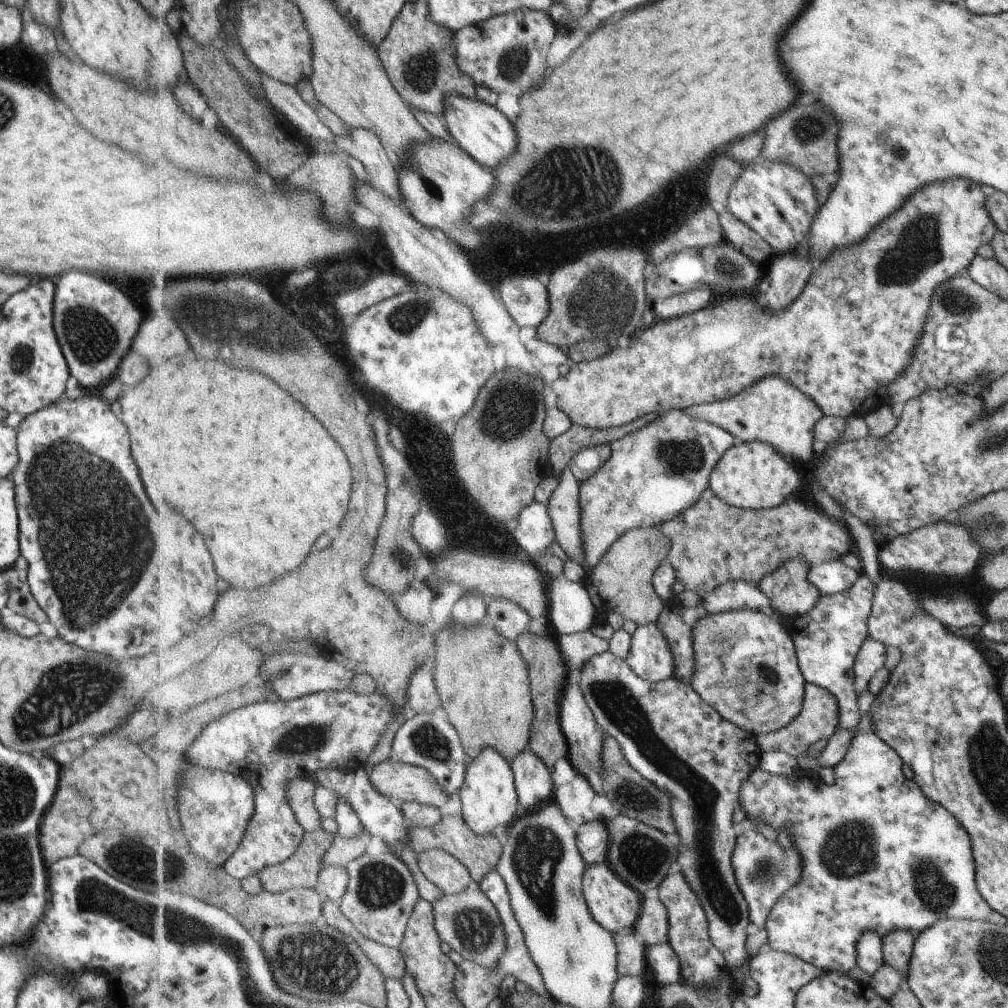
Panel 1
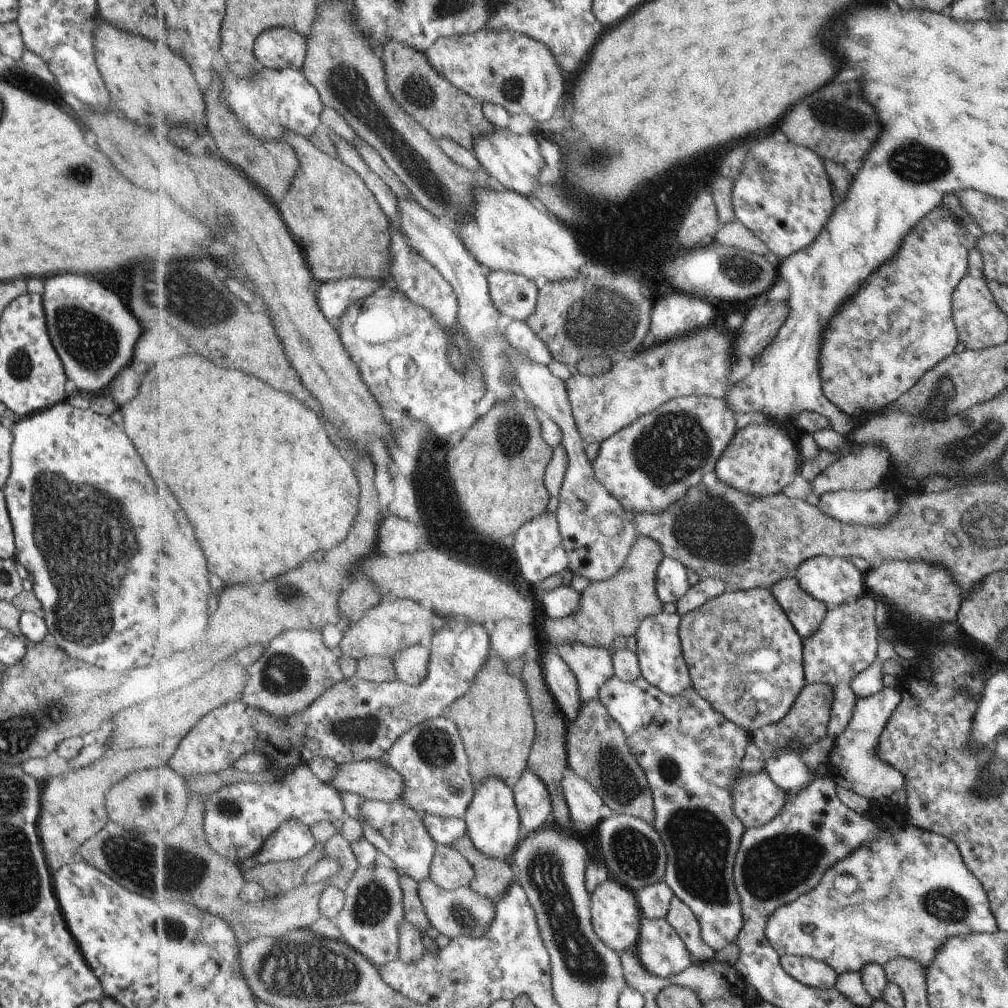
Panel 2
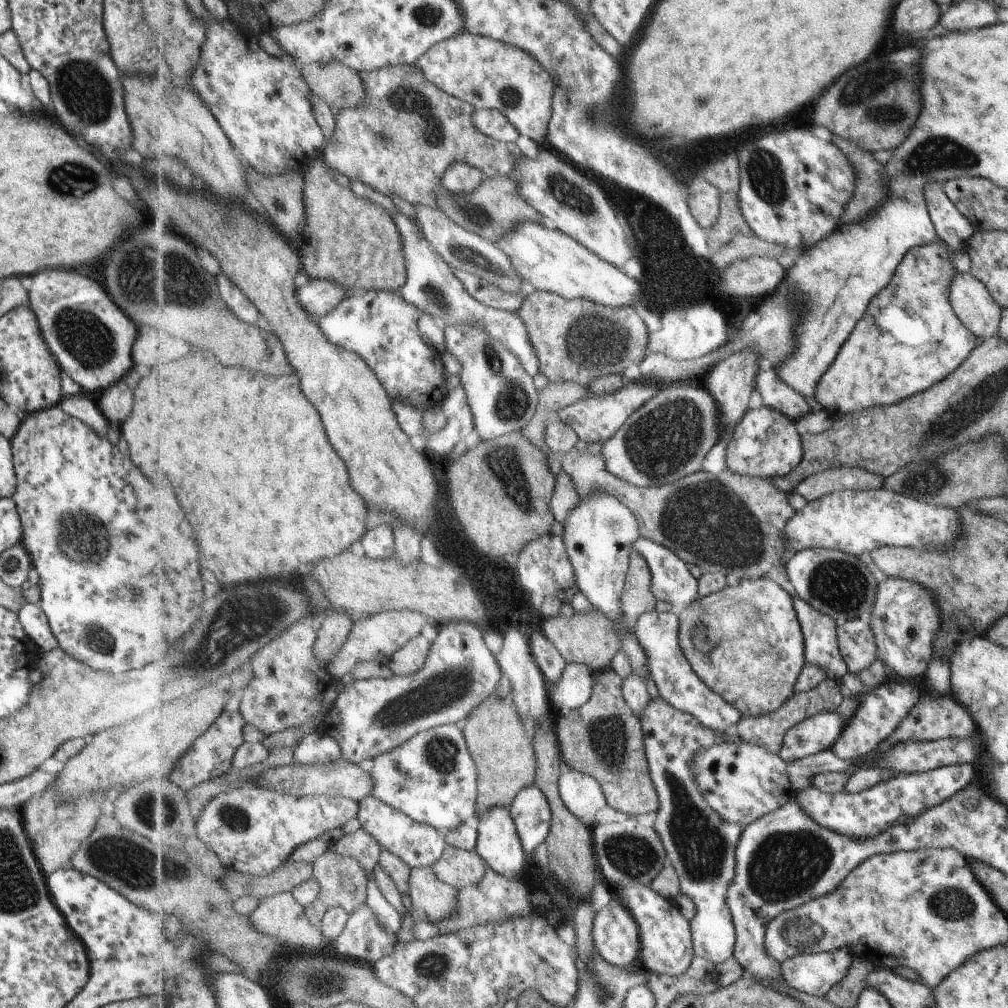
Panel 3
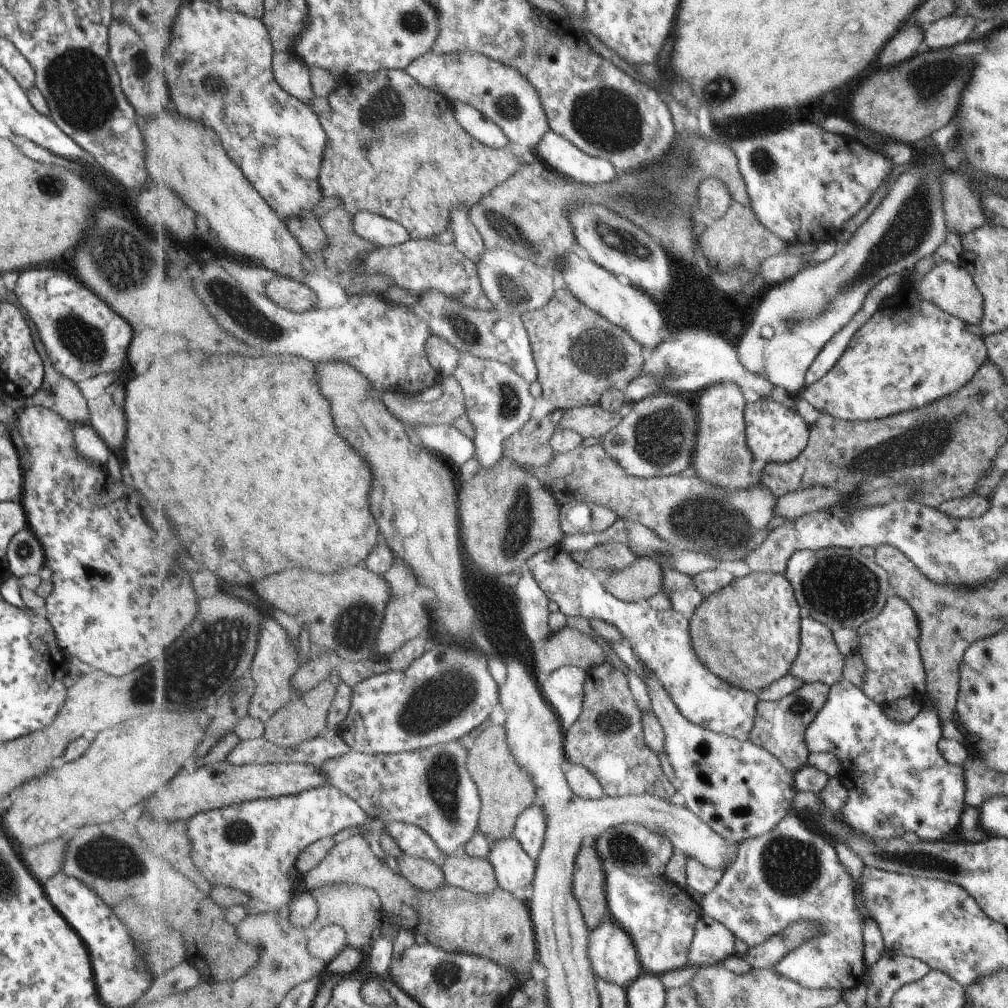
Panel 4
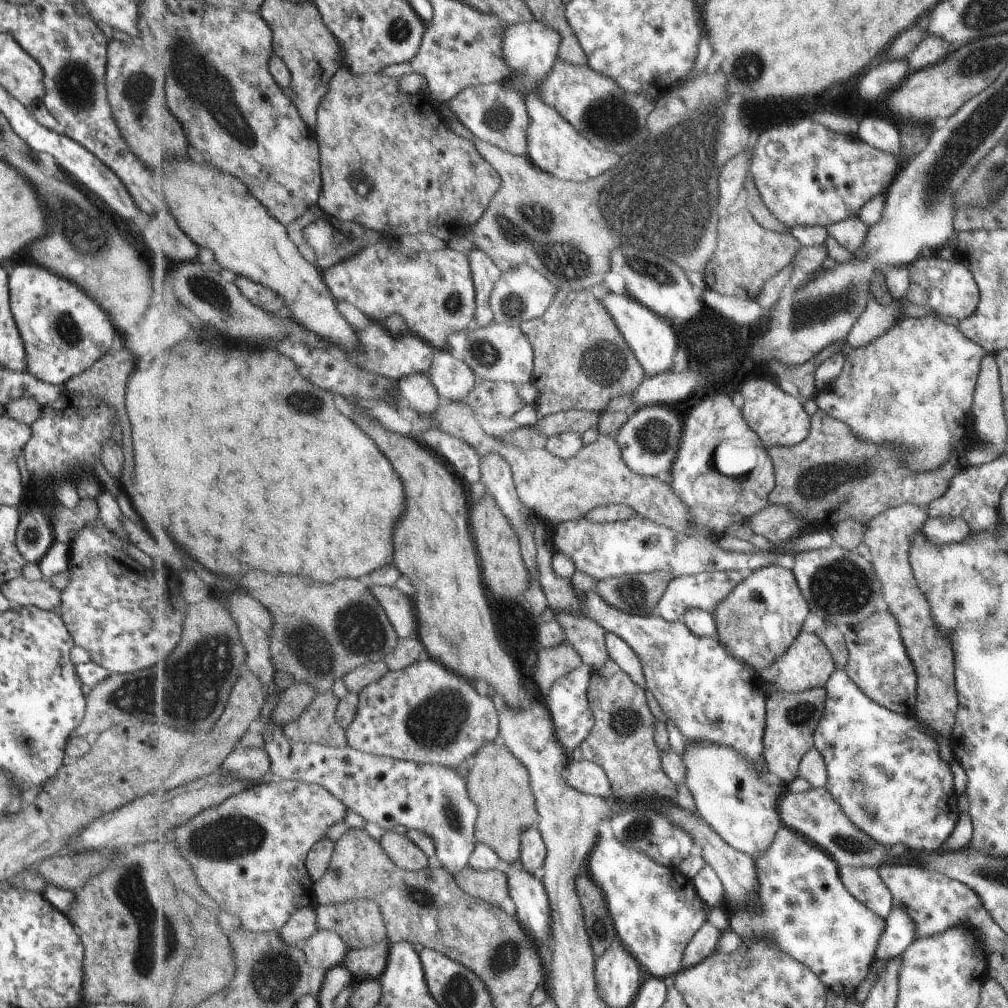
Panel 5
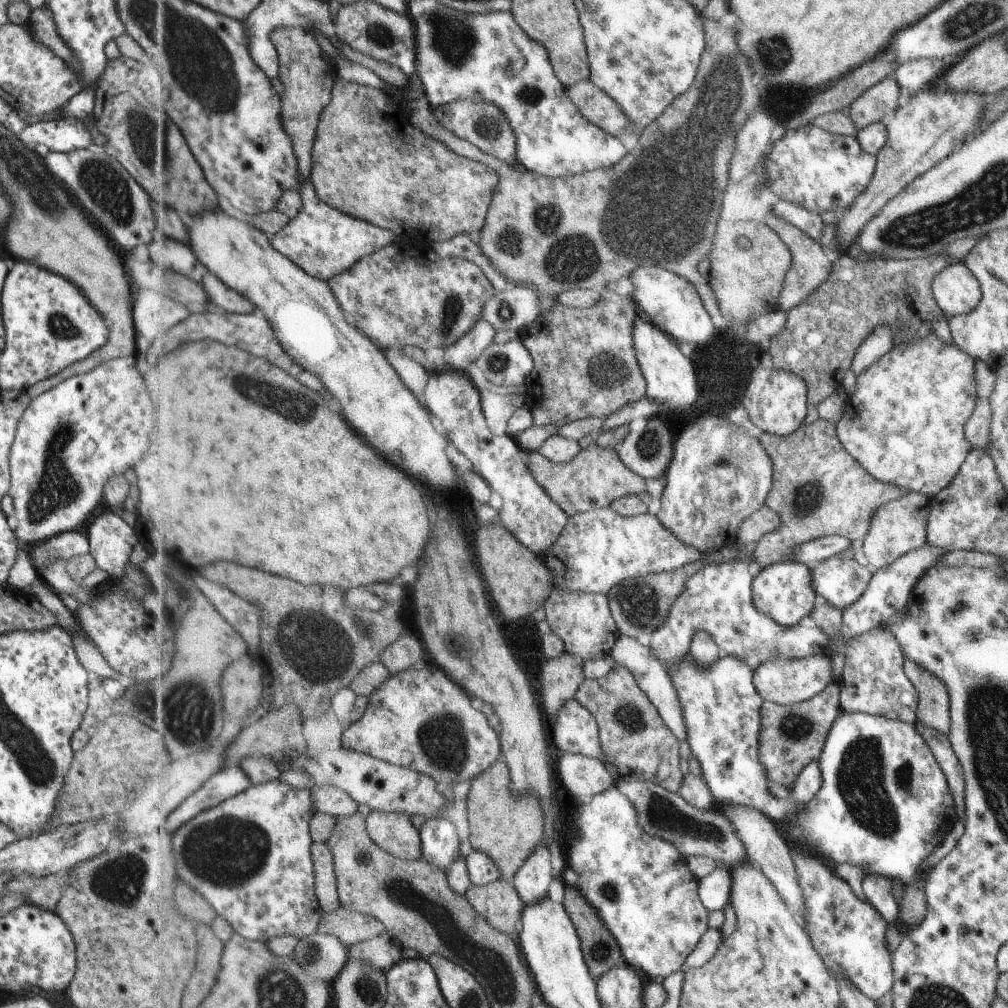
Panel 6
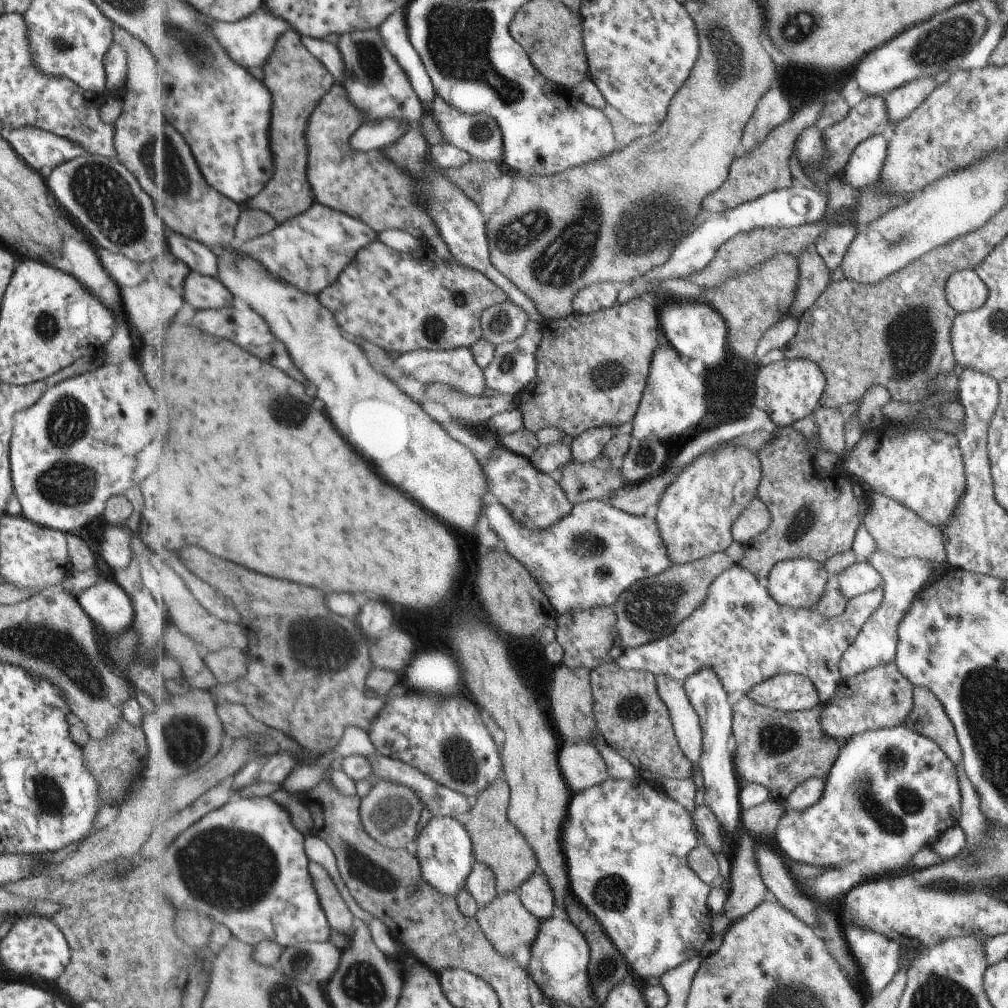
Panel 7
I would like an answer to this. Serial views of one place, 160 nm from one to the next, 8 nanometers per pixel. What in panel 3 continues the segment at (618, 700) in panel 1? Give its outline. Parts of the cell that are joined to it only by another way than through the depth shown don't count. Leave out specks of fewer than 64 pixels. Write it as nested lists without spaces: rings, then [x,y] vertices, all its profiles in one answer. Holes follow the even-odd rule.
[[[661,694],[648,702],[640,721],[651,778],[660,800],[653,827],[665,845],[669,862],[679,875],[681,892],[696,903],[696,915],[690,922],[696,955],[719,965],[734,956],[737,942],[728,893],[736,877],[736,851],[744,827],[727,822],[707,802],[698,785],[693,762],[702,751],[731,739],[692,714],[676,709]]]

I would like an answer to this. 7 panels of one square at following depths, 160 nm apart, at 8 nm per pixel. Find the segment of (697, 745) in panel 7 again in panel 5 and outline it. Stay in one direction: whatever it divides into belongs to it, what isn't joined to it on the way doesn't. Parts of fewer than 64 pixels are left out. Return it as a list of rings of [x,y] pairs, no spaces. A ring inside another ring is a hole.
[[[611,631],[606,632],[606,645],[610,658],[615,659],[642,689],[649,690],[641,659],[634,648],[624,638]]]

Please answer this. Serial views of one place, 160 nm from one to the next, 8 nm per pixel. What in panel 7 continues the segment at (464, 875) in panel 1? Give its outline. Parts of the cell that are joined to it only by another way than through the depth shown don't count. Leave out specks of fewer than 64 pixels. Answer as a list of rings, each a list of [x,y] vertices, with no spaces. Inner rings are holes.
[[[519,893],[497,895],[491,906],[480,908],[477,920],[483,934],[486,934],[487,940],[493,944],[499,954],[514,958],[519,946],[524,946],[531,954],[534,952],[535,942],[541,930],[541,921],[523,905]]]

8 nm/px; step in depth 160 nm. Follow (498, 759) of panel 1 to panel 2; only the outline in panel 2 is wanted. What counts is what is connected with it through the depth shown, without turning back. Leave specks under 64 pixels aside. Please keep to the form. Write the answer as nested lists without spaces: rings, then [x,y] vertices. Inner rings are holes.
[[[497,777],[485,779],[476,787],[474,800],[466,810],[465,820],[467,834],[472,838],[477,848],[492,857],[499,857],[510,862],[524,835],[514,789],[503,779]]]

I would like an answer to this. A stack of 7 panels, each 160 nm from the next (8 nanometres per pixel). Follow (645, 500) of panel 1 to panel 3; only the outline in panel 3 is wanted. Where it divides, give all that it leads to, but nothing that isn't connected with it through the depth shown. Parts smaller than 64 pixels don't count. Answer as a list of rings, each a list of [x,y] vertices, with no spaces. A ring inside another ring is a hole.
[[[697,380],[667,385],[630,420],[602,444],[601,455],[607,468],[621,480],[636,487],[670,485],[695,473],[703,472],[713,446],[724,434],[722,412],[716,398]]]

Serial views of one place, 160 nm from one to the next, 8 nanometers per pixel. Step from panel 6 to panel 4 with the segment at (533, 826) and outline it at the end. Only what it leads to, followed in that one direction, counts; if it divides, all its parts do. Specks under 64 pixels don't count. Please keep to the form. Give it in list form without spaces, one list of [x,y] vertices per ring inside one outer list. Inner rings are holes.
[[[505,724],[485,728],[477,737],[471,739],[467,747],[471,778],[474,778],[482,798],[480,831],[493,843],[514,836],[519,816],[537,802],[535,784],[529,772],[519,766],[518,760],[511,752],[504,726]]]

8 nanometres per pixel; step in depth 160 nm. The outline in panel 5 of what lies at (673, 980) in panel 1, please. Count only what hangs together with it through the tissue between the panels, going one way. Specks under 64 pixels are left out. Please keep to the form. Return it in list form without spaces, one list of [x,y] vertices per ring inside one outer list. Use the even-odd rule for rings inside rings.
[[[613,831],[609,832],[609,840],[607,834],[600,836],[593,855],[588,859],[586,870],[603,889],[608,910],[611,911],[622,944],[636,959],[639,959],[645,973],[660,979],[680,973],[685,968],[684,954],[687,945],[697,936],[699,929],[708,926],[706,920],[710,906],[698,895],[693,879],[679,870],[657,864],[645,853],[629,850],[614,837]]]

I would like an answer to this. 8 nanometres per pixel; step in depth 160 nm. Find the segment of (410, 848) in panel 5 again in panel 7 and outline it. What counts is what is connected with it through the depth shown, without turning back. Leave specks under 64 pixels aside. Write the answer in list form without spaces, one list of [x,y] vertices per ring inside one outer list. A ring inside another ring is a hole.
[[[377,780],[370,793],[363,798],[361,818],[367,832],[383,846],[399,848],[411,846],[417,836],[417,824],[424,804],[419,796],[407,786],[393,780]]]

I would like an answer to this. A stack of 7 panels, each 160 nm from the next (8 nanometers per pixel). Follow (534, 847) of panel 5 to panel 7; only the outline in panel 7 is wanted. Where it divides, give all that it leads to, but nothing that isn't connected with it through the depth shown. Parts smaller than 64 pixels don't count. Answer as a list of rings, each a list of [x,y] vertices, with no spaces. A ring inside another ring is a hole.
[[[542,871],[535,872],[519,890],[523,905],[541,922],[551,918],[556,900],[553,888]]]

